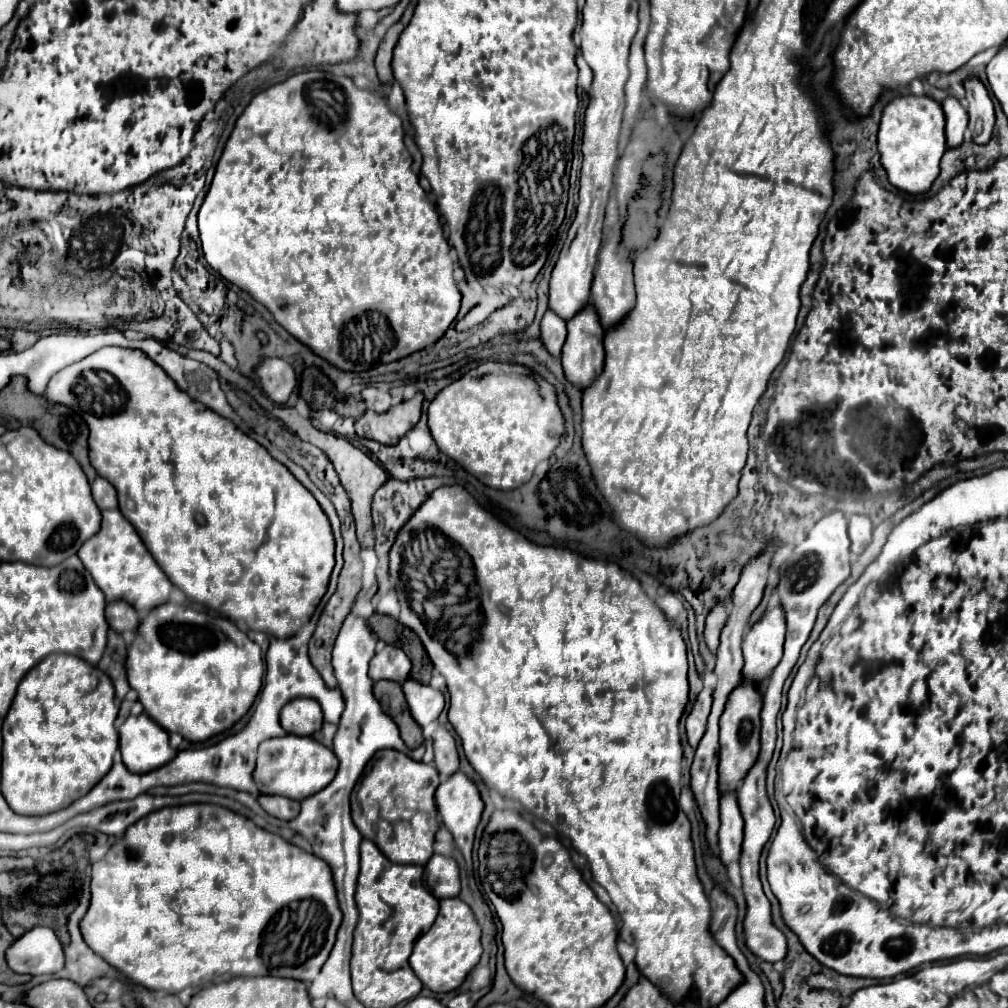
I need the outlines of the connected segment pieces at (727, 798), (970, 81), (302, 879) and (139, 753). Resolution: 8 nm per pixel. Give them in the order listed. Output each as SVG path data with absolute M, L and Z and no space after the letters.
M723 792L719 798L719 848L723 864L737 860L741 854L741 840L743 840L743 818L737 804L737 792Z
M975 76L967 78L963 86L967 90L967 102L969 102L967 110L969 110L971 138L977 144L987 144L995 124L995 110L993 110L993 100L989 96L989 90Z
M185 804L185 806L169 806L151 812L143 820L137 820L127 828L125 836L119 838L113 848L107 852L107 856L101 862L93 864L91 872L91 906L87 914L81 920L81 934L91 950L95 950L105 962L115 966L123 976L127 976L131 982L137 982L139 986L145 986L149 990L165 990L171 994L181 992L187 986L201 986L215 976L221 976L225 972L233 976L281 976L281 978L295 978L303 982L311 982L319 970L323 968L325 960L329 958L329 952L335 944L337 930L341 926L343 912L339 908L339 900L335 896L333 886L333 874L327 862L317 858L315 854L309 854L301 850L295 844L289 844L281 836L267 832L259 826L255 826L249 818L231 812L225 806L219 804Z
M145 712L129 716L119 728L119 750L123 764L133 773L143 774L173 760L175 748L169 744L169 734L155 724Z

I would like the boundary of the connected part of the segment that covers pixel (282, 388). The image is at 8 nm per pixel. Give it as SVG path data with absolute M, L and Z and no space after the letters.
M261 358L255 368L263 392L277 404L285 404L293 388L297 386L297 376L292 366L281 358Z

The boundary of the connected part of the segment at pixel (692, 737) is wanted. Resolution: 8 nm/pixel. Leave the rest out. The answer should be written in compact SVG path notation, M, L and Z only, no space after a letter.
M703 688L687 716L685 722L685 730L687 730L687 738L689 744L695 748L699 744L699 740L705 734L705 726L707 726L707 716L711 712L711 702L713 702L713 690L711 688Z

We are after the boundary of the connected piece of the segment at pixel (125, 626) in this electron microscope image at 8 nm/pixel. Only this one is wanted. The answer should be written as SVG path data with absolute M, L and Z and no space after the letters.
M117 600L115 604L109 604L105 610L107 622L117 632L135 632L139 628L139 614L131 604L123 604L123 600Z

